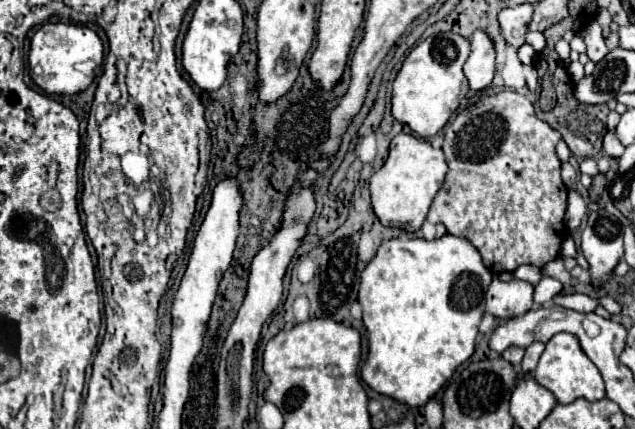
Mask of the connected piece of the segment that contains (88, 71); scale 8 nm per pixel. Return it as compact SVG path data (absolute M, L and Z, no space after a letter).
M44 24L38 28L38 32L32 38L30 46L30 78L36 86L40 86L46 94L54 96L74 96L82 90L86 90L96 74L100 72L104 60L104 48L98 38L98 34L82 24Z

